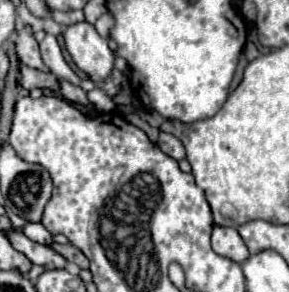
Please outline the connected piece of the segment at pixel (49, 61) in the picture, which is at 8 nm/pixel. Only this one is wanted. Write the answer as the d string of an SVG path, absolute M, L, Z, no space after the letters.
M46 35L46 39L40 43L40 53L42 53L42 59L44 63L50 67L50 71L58 77L58 79L64 79L72 85L80 85L80 79L78 75L72 71L72 67L66 63L64 55L62 55L62 49L58 45L58 39L54 35Z

